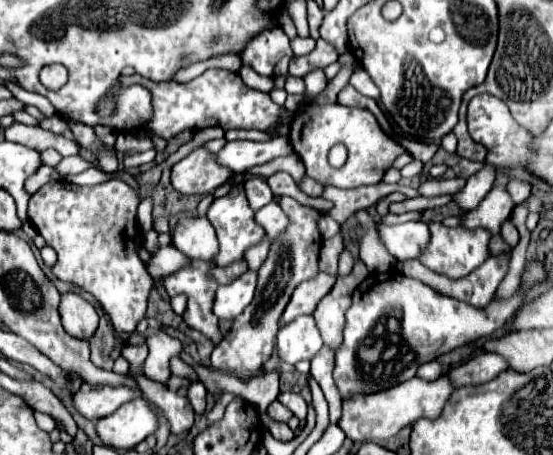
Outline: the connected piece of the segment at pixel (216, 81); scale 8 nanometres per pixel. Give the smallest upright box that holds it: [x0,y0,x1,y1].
[141,68,283,138]

